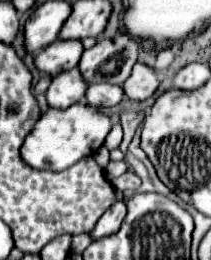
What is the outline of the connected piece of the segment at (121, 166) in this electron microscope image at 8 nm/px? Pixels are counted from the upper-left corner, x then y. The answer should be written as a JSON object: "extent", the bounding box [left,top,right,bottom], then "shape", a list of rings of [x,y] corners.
{"extent":[104,161,127,182],"shape":[[[110,161],[107,167],[104,170],[105,179],[108,182],[112,182],[112,180],[120,175],[124,174],[127,171],[127,167],[125,162],[122,161]]]}

